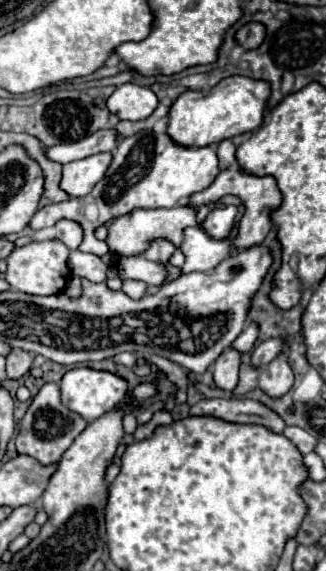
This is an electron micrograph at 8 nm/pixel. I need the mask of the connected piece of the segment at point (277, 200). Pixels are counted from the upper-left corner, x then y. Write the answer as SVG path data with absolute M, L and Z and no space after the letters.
M237 164L235 166L229 166L227 170L223 170L215 182L205 188L203 192L197 192L189 198L189 204L193 204L195 208L197 206L203 206L203 204L213 204L217 202L219 198L223 198L225 194L235 194L237 198L241 198L245 202L245 214L241 218L241 224L239 224L239 234L233 242L233 248L235 252L243 250L243 248L249 248L253 244L261 244L265 240L265 236L269 234L271 226L273 226L273 220L271 220L271 214L279 208L283 196L281 196L281 190L277 188L277 182L273 176L255 176L255 174L249 174L245 170L241 170Z

